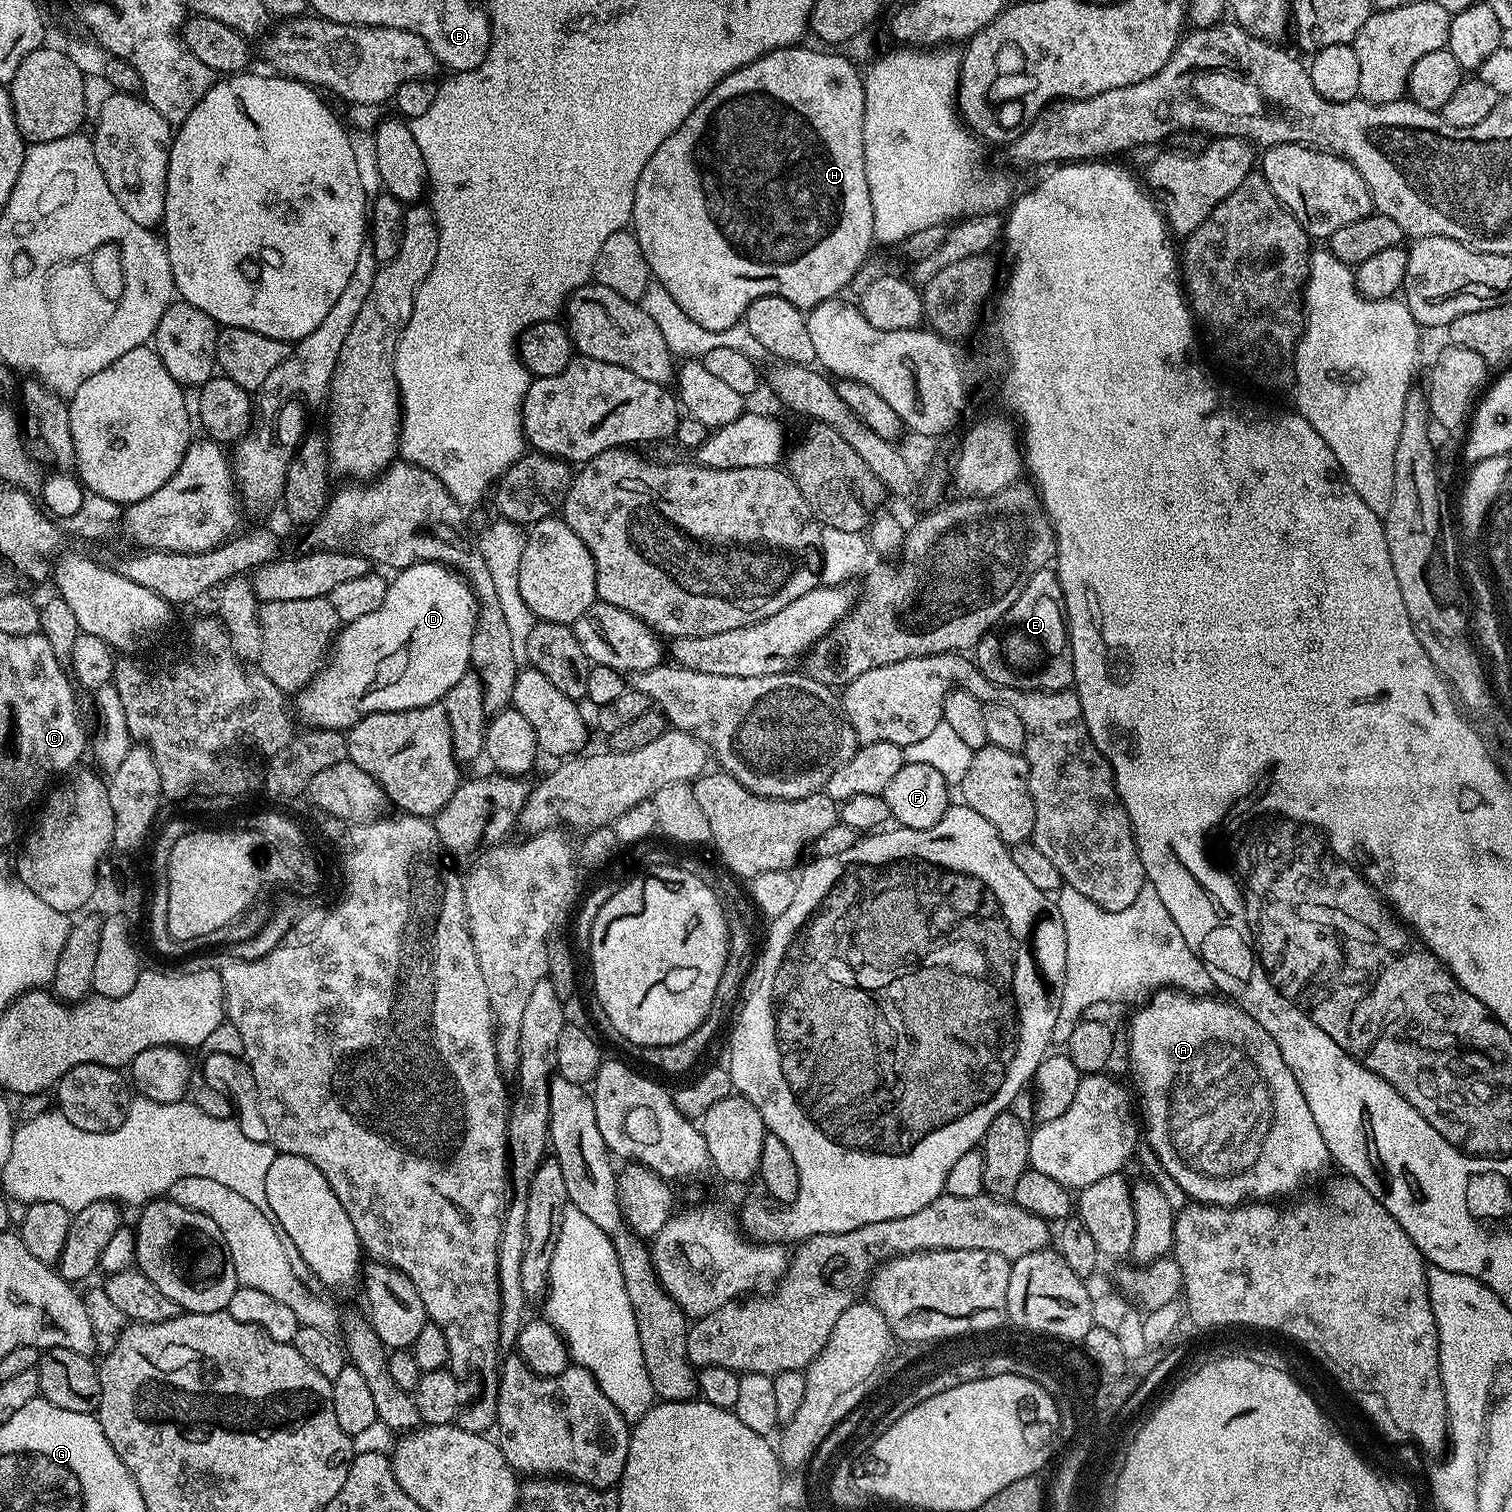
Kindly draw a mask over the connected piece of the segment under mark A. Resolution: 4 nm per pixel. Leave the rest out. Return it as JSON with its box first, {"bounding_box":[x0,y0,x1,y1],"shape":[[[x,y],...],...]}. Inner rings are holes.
{"bounding_box":[1126,988,1330,1208],"shape":[[[1161,988],[1160,991],[1152,993],[1143,1001],[1142,1006],[1132,1016],[1132,1025],[1126,1028],[1128,1033],[1128,1041],[1130,1042],[1130,1080],[1136,1083],[1135,1095],[1138,1097],[1138,1112],[1142,1117],[1142,1132],[1148,1135],[1148,1144],[1152,1147],[1152,1152],[1156,1155],[1156,1160],[1160,1163],[1160,1168],[1185,1192],[1189,1197],[1189,1201],[1198,1204],[1213,1204],[1219,1208],[1235,1208],[1241,1204],[1249,1202],[1272,1202],[1275,1196],[1288,1196],[1291,1192],[1296,1192],[1300,1188],[1303,1180],[1312,1180],[1327,1164],[1330,1164],[1330,1157],[1326,1150],[1326,1142],[1322,1142],[1322,1134],[1318,1134],[1318,1126],[1312,1124],[1312,1115],[1310,1114],[1310,1106],[1306,1102],[1306,1098],[1302,1094],[1302,1090],[1298,1086],[1298,1082],[1294,1078],[1294,1074],[1290,1074],[1290,1066],[1286,1066],[1286,1062],[1282,1062],[1282,1050],[1278,1050],[1278,1046],[1274,1042],[1274,1038],[1270,1038],[1270,1034],[1266,1030],[1262,1030],[1262,1026],[1258,1026],[1258,1022],[1254,1022],[1254,1018],[1250,1018],[1250,1014],[1246,1014],[1234,1002],[1227,999],[1219,998],[1215,1000],[1212,994],[1193,994],[1191,992],[1182,992],[1178,988]]]}

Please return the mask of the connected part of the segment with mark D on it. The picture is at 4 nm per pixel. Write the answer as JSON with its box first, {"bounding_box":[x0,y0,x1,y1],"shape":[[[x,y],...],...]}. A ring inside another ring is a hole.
{"bounding_box":[295,560,476,730],"shape":[[[422,560],[399,569],[388,580],[382,606],[363,618],[347,621],[336,634],[326,663],[307,687],[295,693],[296,712],[301,725],[310,728],[347,730],[375,712],[414,710],[441,703],[444,695],[470,671],[470,642],[476,625],[476,596],[468,581],[446,564]]]}

